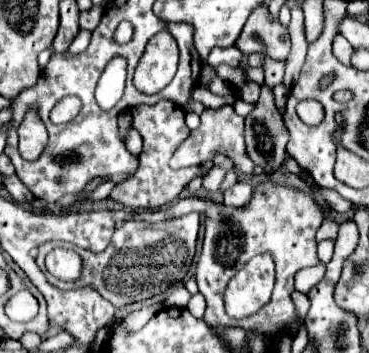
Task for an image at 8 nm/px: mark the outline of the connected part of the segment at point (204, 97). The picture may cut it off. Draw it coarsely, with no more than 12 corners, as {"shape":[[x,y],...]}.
{"shape":[[203,87],[196,88],[192,99],[207,108],[220,108],[233,105],[233,94],[217,96]]}

